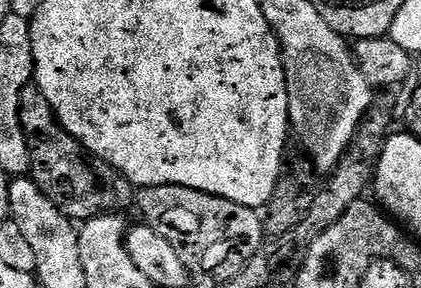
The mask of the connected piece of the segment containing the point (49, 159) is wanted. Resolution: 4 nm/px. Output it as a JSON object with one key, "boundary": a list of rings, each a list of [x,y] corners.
{"boundary":[[[28,86],[20,93],[20,125],[24,129],[24,137],[28,141],[30,150],[30,175],[34,183],[42,190],[44,197],[60,209],[72,221],[85,221],[95,219],[98,215],[110,212],[125,212],[125,207],[135,202],[136,188],[124,176],[114,168],[109,167],[103,159],[98,159],[90,151],[83,151],[82,146],[69,135],[60,125],[60,121],[54,115],[52,105],[48,105],[48,97],[40,93],[36,86]]]}

